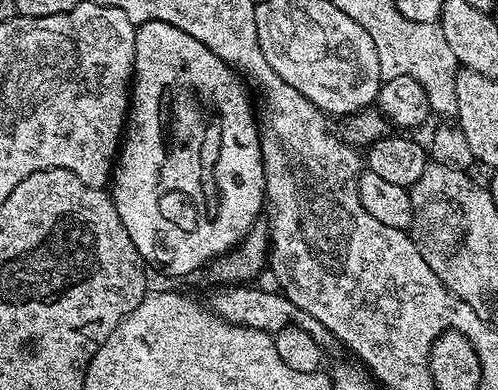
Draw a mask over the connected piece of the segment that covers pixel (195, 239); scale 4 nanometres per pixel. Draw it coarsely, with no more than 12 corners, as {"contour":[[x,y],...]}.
{"contour":[[137,25],[112,173],[147,265],[205,269],[264,212],[243,77]]}

